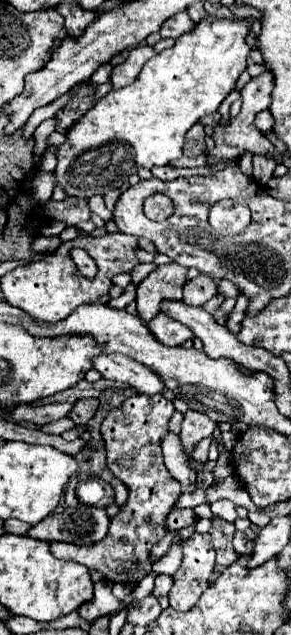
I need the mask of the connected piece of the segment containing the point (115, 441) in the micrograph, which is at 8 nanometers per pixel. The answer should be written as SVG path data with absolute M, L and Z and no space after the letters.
M134 395L106 415L102 437L108 451L108 469L128 487L130 497L118 517L110 519L110 529L102 541L94 545L52 543L50 551L56 557L74 559L88 569L102 571L110 583L124 583L130 587L152 573L150 549L168 533L166 517L182 495L182 485L168 473L160 449L162 439L170 433L168 421L172 413L174 405L164 399L164 395Z

